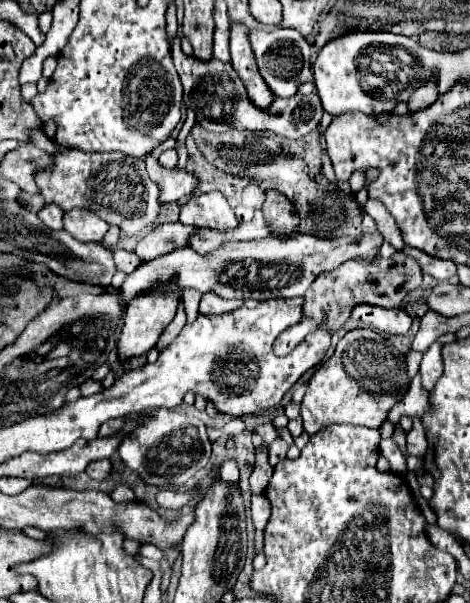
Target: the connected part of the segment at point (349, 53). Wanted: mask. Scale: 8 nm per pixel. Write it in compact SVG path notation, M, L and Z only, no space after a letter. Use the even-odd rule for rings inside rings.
M348 32L344 36L338 36L324 44L324 48L318 52L312 72L314 72L314 84L320 94L322 106L328 114L340 116L344 112L362 112L362 114L386 114L392 112L394 106L400 100L408 100L412 86L398 90L390 84L390 64L370 64L368 54L364 52L364 46L378 44L382 46L382 40L376 42L376 38L370 34L370 38L364 38L364 32Z

